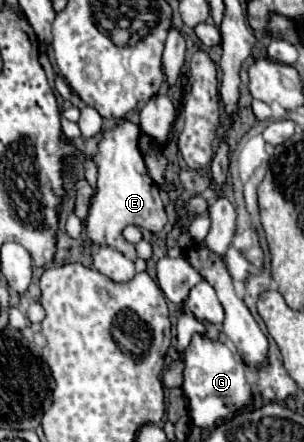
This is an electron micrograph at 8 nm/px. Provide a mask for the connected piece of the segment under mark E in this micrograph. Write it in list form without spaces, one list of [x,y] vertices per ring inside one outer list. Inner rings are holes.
[[[123,120],[113,130],[103,132],[99,148],[97,148],[97,188],[89,202],[89,216],[85,220],[85,234],[91,244],[111,246],[123,252],[129,260],[137,260],[135,246],[123,238],[123,228],[129,224],[137,224],[151,232],[163,230],[167,224],[167,214],[163,210],[163,202],[159,196],[159,186],[147,174],[143,156],[139,152],[139,128]]]

